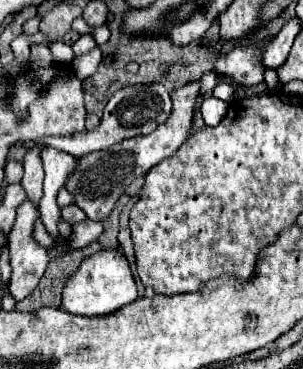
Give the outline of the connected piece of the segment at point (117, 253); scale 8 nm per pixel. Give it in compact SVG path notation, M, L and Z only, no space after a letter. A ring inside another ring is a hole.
M107 248L85 258L63 286L63 310L79 316L111 314L133 300L137 300L137 286L129 262L119 248Z

